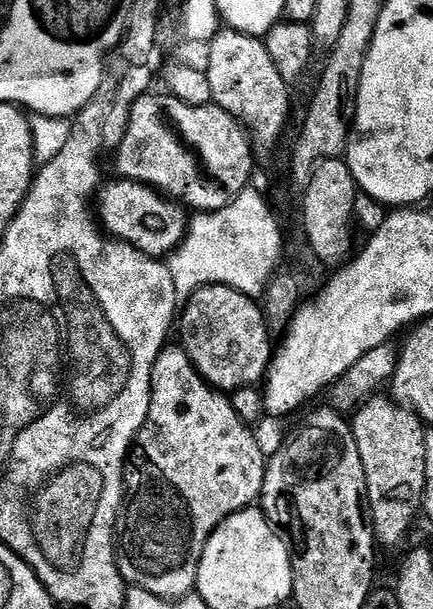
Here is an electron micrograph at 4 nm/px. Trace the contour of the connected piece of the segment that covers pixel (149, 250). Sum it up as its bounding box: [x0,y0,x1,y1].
[95,178,187,258]

